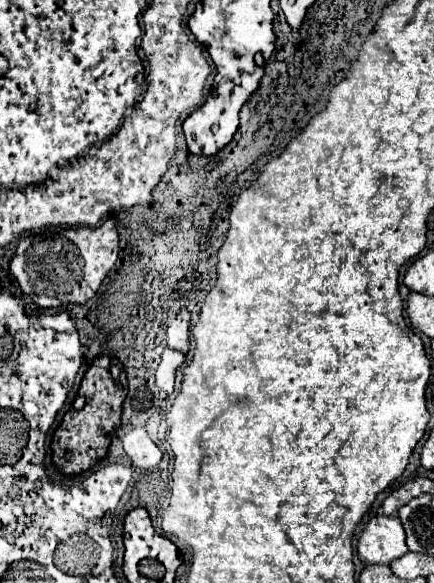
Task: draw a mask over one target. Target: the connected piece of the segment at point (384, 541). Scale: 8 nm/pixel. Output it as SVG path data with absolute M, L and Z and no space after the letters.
M375 515L363 529L357 541L357 553L363 563L389 565L393 559L405 555L405 531L399 515Z

